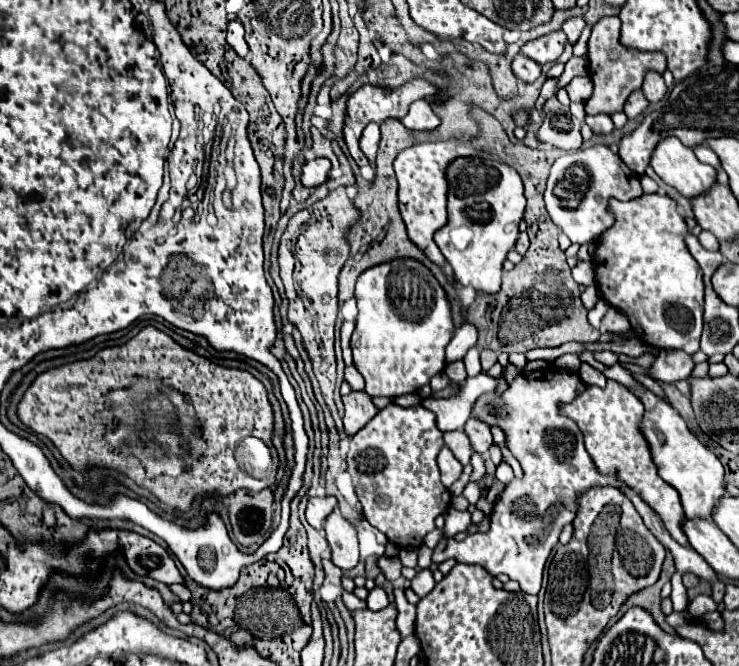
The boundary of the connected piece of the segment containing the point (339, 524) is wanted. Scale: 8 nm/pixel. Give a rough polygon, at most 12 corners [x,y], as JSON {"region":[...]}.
{"region":[[333,511],[325,521],[331,559],[343,571],[359,563],[355,527]]}

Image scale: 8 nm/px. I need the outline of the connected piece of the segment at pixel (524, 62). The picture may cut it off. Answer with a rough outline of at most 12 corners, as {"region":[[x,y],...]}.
{"region":[[517,55],[511,63],[521,83],[533,83],[541,65]]}

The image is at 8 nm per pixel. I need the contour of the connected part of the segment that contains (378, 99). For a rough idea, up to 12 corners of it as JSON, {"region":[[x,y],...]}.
{"region":[[421,79],[399,89],[363,85],[347,101],[345,143],[359,167],[357,149],[369,123],[407,115],[413,101],[433,96]]}

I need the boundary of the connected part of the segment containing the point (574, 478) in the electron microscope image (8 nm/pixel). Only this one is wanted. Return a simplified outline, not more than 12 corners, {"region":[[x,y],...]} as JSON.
{"region":[[521,373],[473,417],[523,467],[487,533],[441,539],[433,561],[505,573],[537,595],[579,495],[599,475],[559,401],[577,373]]}

